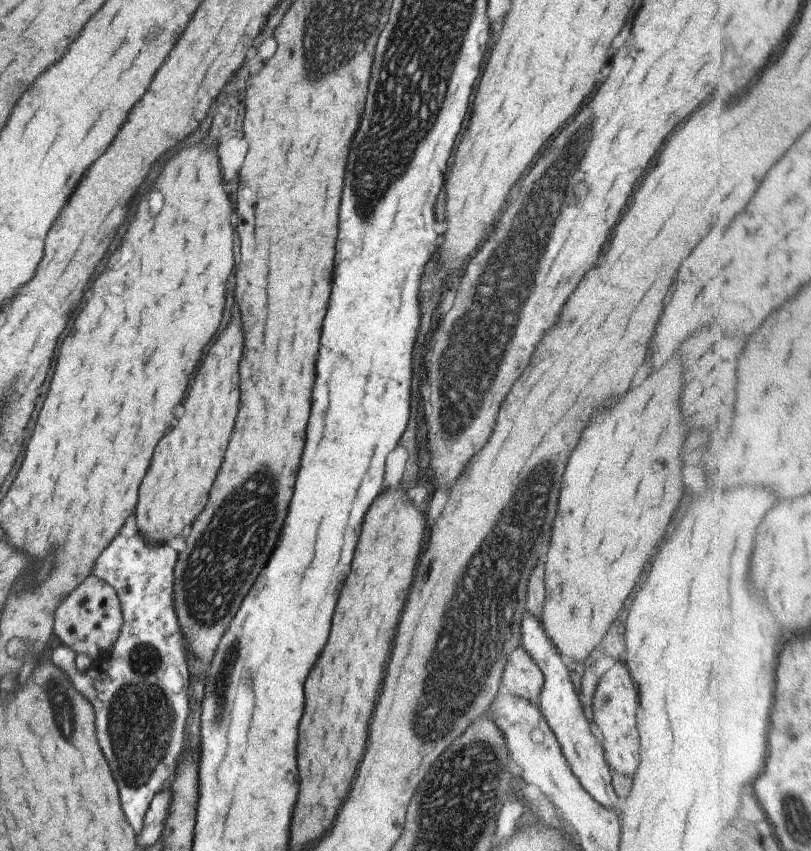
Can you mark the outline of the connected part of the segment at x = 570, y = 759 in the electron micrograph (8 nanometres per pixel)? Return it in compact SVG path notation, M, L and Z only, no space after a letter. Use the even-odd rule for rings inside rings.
M525 612L520 622L519 634L519 646L529 653L531 660L534 660L537 668L541 671L543 682L538 694L538 707L541 709L549 728L553 731L559 743L563 758L566 760L569 770L579 781L583 790L589 796L592 796L595 802L602 804L608 809L613 809L618 816L621 799L618 799L613 793L609 766L603 763L604 758L601 755L600 741L592 729L591 722L587 721L587 718L583 715L581 698L575 695L573 691L573 685L571 685L569 674L565 665L563 665L563 661L559 654L555 654L553 644L547 642L547 638L543 636L545 632L541 630L536 616Z

